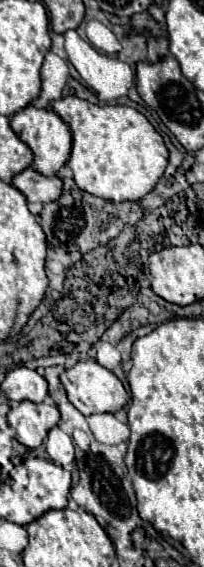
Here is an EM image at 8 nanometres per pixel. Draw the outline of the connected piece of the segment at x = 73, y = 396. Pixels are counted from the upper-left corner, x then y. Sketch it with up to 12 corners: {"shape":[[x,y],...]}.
{"shape":[[95,360],[59,378],[83,416],[115,414],[129,396],[121,380]]}

